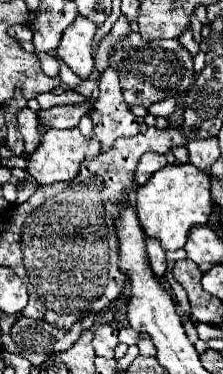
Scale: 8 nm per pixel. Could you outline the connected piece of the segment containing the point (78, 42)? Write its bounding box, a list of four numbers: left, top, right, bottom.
[56,16,96,78]

